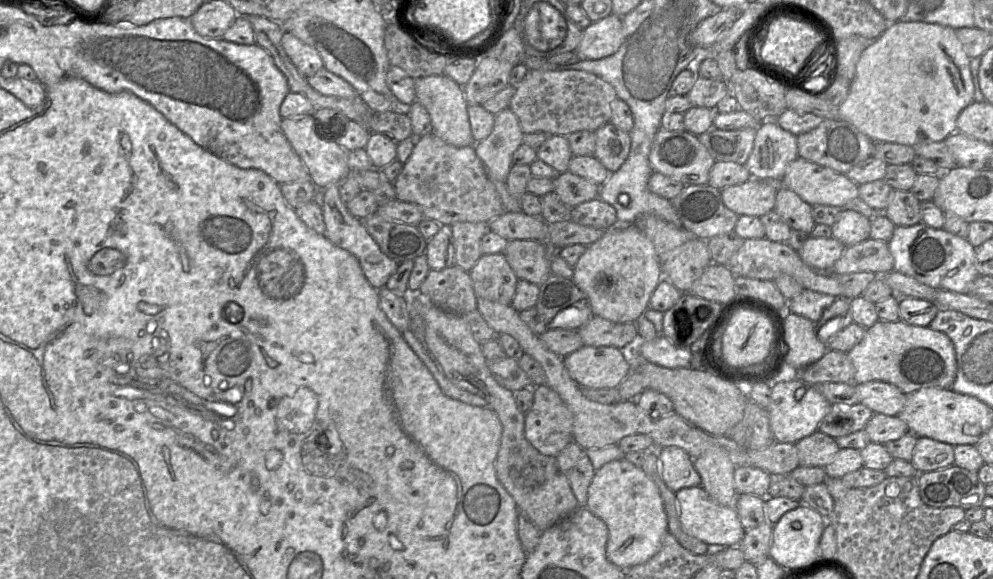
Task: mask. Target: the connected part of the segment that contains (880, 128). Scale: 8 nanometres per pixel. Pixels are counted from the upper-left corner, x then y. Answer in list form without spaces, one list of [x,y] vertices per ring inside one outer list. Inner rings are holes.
[[[918,21],[889,23],[885,31],[862,52],[856,65],[856,73],[850,84],[849,93],[839,106],[838,118],[855,126],[874,143],[890,142],[914,147],[923,141],[944,141],[949,135],[957,131],[956,121],[960,112],[974,101],[970,60],[953,28]]]

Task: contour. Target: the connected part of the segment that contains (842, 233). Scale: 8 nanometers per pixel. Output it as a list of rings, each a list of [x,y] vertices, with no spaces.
[[[842,209],[831,226],[832,237],[846,247],[870,238],[870,219],[848,209]]]

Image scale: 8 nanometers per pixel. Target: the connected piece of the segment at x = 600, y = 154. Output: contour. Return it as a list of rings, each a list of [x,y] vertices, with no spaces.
[[[607,122],[595,131],[596,148],[594,156],[613,173],[626,161],[630,148],[630,133]]]

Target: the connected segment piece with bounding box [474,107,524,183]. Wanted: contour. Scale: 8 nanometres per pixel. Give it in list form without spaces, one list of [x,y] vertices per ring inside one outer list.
[[[507,107],[495,115],[490,135],[474,145],[492,183],[493,180],[506,182],[512,167],[512,157],[523,144],[523,136],[516,115]]]

